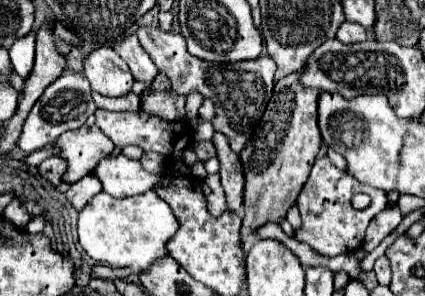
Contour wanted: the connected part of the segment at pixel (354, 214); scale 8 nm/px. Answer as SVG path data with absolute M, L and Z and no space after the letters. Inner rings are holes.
M322 156L314 162L310 178L304 184L296 204L300 208L302 226L298 230L294 230L294 238L298 242L308 244L314 252L334 258L338 254L356 252L360 248L360 244L364 242L364 234L366 234L366 228L368 228L370 220L374 218L374 214L378 214L386 208L388 198L386 198L384 190L378 190L378 188L372 188L368 184L358 182L354 176L348 176L348 174L340 172L330 162L328 156ZM356 194L368 194L372 198L370 206L364 208L364 210L356 210L352 206L352 198Z

